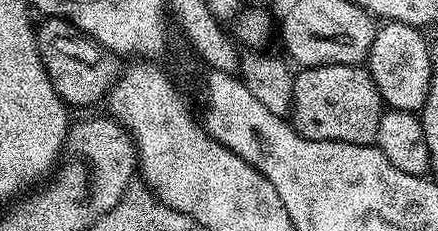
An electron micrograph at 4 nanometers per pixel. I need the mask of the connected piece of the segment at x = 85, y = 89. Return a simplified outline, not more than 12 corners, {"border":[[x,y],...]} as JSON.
{"border":[[67,20],[35,41],[53,90],[87,108],[119,79],[120,57]]}

